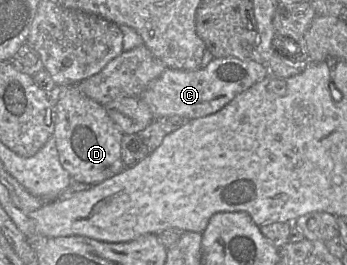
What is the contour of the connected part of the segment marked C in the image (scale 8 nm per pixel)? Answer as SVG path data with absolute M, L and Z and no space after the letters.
M235 57L213 58L205 67L195 71L167 68L140 94L155 120L178 115L187 120L198 119L223 109L237 95L269 75L269 70L254 60Z

